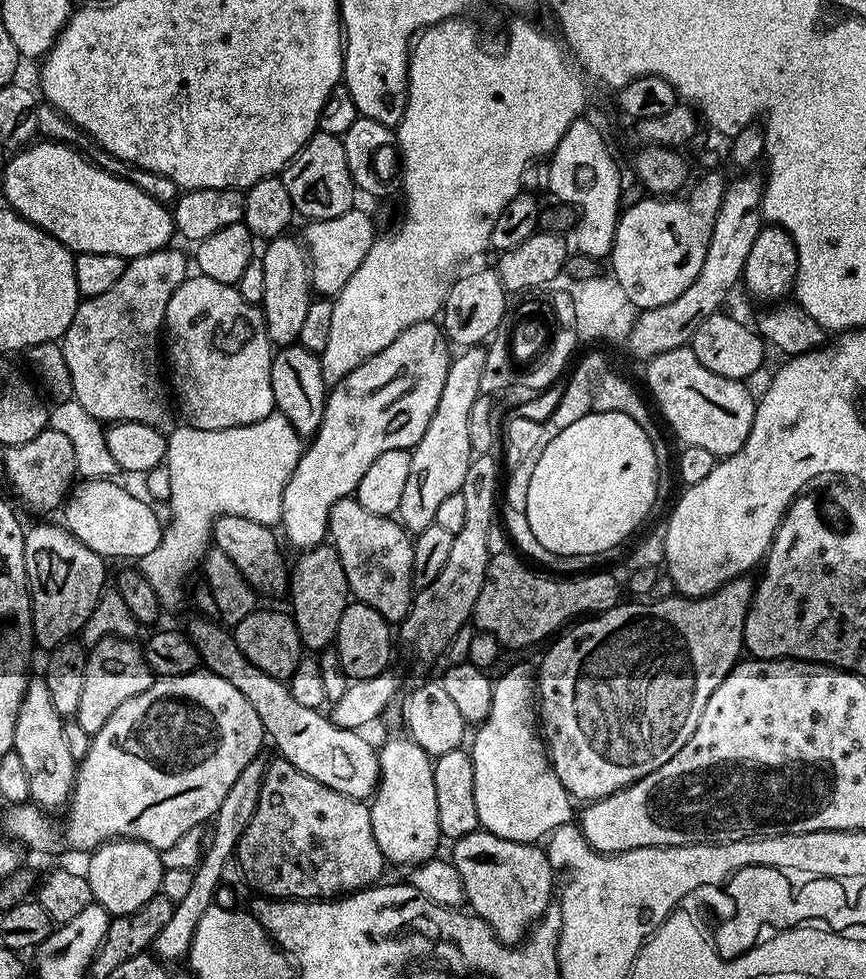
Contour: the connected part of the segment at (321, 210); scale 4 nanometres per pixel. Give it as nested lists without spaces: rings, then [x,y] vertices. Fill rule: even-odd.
[[[317,131],[304,144],[304,149],[297,154],[282,173],[286,186],[286,194],[290,194],[290,202],[297,213],[300,212],[309,221],[338,218],[338,214],[346,214],[354,207],[352,192],[354,185],[350,166],[346,166],[346,150],[344,141],[334,134]]]

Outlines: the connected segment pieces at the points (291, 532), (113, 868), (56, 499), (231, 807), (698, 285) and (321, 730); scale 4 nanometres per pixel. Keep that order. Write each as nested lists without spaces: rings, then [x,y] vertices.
[[[423,320],[421,324],[410,326],[386,346],[386,350],[378,350],[362,366],[350,370],[346,378],[331,385],[324,402],[324,417],[320,429],[311,437],[312,444],[300,453],[298,466],[294,466],[294,474],[286,482],[286,490],[282,494],[282,514],[280,524],[284,528],[283,539],[296,547],[296,550],[317,548],[325,543],[328,535],[328,519],[334,502],[352,496],[358,482],[362,482],[362,474],[370,470],[374,458],[378,454],[386,454],[386,450],[409,450],[426,434],[426,426],[430,426],[430,418],[434,418],[434,410],[438,406],[438,397],[442,394],[442,385],[446,383],[446,374],[450,363],[450,341],[444,335],[444,329],[432,320]]]
[[[117,838],[93,848],[87,857],[86,869],[93,901],[102,905],[109,917],[129,916],[138,910],[138,906],[146,906],[150,898],[160,895],[160,883],[166,867],[165,861],[160,861],[160,856],[157,849],[137,840]]]
[[[47,428],[30,442],[9,445],[3,452],[6,478],[26,507],[48,512],[63,505],[78,474],[74,446],[66,434]]]
[[[257,758],[246,762],[242,774],[230,785],[230,790],[226,798],[222,798],[222,806],[218,806],[214,819],[211,821],[212,837],[208,840],[208,849],[204,852],[204,857],[200,860],[200,865],[192,868],[194,882],[190,885],[190,890],[182,898],[182,902],[175,904],[174,914],[170,914],[170,922],[166,922],[165,928],[158,933],[158,938],[154,938],[151,951],[165,962],[183,961],[194,942],[194,934],[198,930],[198,922],[202,922],[202,914],[206,914],[208,908],[213,907],[216,899],[216,892],[222,886],[220,880],[224,876],[224,871],[228,868],[230,861],[236,855],[236,847],[246,834],[246,826],[250,826],[250,818],[254,818],[254,810],[258,808],[258,794],[262,790],[264,781],[264,771],[268,768],[269,761],[264,758]]]
[[[748,170],[740,174],[737,180],[729,179],[727,181],[724,189],[724,201],[716,215],[714,230],[710,234],[706,262],[702,262],[702,270],[698,270],[698,278],[694,282],[690,282],[690,286],[686,290],[682,290],[682,294],[678,294],[678,298],[674,298],[674,302],[666,302],[666,306],[658,306],[657,308],[645,308],[637,315],[633,322],[633,328],[629,332],[626,347],[641,362],[647,362],[658,354],[664,354],[666,350],[685,347],[691,341],[692,335],[698,330],[698,326],[702,326],[702,322],[706,322],[706,318],[710,318],[715,312],[721,311],[725,307],[723,305],[724,299],[731,294],[732,287],[741,283],[746,258],[750,258],[750,246],[754,246],[754,238],[758,238],[762,227],[765,177],[763,175],[755,176],[754,173],[755,171]]]
[[[196,620],[186,628],[188,637],[198,650],[201,665],[218,678],[226,678],[230,686],[242,690],[246,702],[250,702],[258,713],[265,737],[280,751],[277,752],[279,759],[288,760],[290,766],[302,770],[302,774],[314,778],[314,782],[330,786],[330,790],[338,794],[371,801],[380,784],[380,753],[377,745],[372,745],[364,737],[363,731],[338,726],[325,713],[323,716],[320,708],[294,702],[294,694],[290,694],[287,683],[252,665],[239,649],[233,633],[223,623],[213,620]]]

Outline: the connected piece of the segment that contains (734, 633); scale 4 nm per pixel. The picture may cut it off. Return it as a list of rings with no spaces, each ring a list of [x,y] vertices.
[[[747,575],[736,576],[708,596],[689,598],[674,594],[665,600],[628,602],[632,604],[621,602],[616,607],[599,613],[595,618],[584,618],[573,623],[563,635],[556,638],[561,640],[551,641],[552,649],[545,654],[544,661],[541,662],[540,668],[538,667],[538,720],[542,725],[542,739],[548,749],[548,759],[558,774],[558,782],[562,782],[562,786],[573,801],[601,800],[646,778],[646,774],[654,774],[658,766],[670,762],[670,758],[674,758],[674,754],[678,754],[678,750],[682,750],[682,746],[690,742],[690,734],[694,734],[698,718],[702,718],[702,710],[706,710],[706,702],[710,702],[710,694],[718,690],[718,686],[732,673],[741,659],[744,648],[744,623],[748,607],[752,604],[754,591],[753,581],[748,579]]]

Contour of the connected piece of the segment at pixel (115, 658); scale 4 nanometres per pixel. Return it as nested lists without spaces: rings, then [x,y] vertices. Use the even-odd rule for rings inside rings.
[[[106,636],[97,644],[91,645],[86,662],[86,679],[82,685],[82,695],[78,701],[75,720],[82,730],[86,730],[89,738],[95,736],[102,726],[106,726],[110,714],[126,702],[126,698],[134,698],[134,694],[142,694],[142,690],[150,690],[154,674],[144,660],[144,649],[132,638],[122,636]]]

